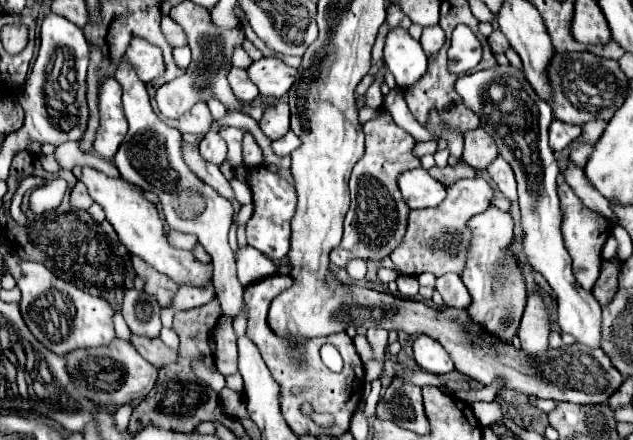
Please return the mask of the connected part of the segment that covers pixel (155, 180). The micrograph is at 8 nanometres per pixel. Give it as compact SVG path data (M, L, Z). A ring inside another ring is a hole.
M125 56L119 60L113 78L123 86L123 108L129 120L129 132L115 154L115 166L121 172L121 178L159 196L165 220L171 230L195 234L199 242L213 258L213 286L221 302L221 312L227 318L235 318L243 308L243 286L235 272L235 258L227 242L227 232L233 218L233 208L229 200L219 196L209 184L197 178L181 156L181 132L167 126L149 106L149 96L145 84L137 78L135 70L127 64Z

